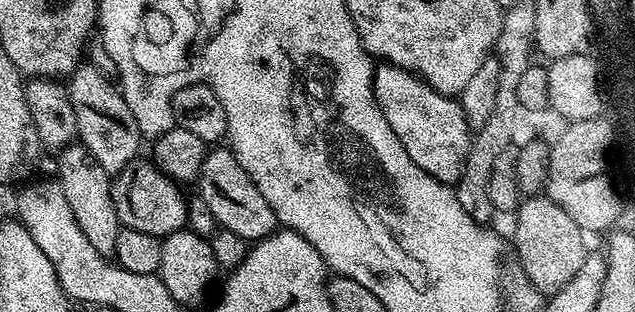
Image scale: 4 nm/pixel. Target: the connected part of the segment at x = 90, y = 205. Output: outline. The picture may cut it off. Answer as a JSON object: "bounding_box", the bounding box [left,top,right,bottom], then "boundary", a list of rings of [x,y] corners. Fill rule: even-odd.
{"bounding_box":[58,142,122,257],"boundary":[[[73,142],[68,147],[60,149],[58,159],[60,185],[64,188],[66,202],[70,202],[70,210],[74,210],[74,219],[77,220],[82,234],[86,234],[86,242],[90,242],[90,246],[94,246],[94,250],[102,257],[111,257],[118,246],[118,234],[122,225],[114,210],[110,175],[81,142]]]}

